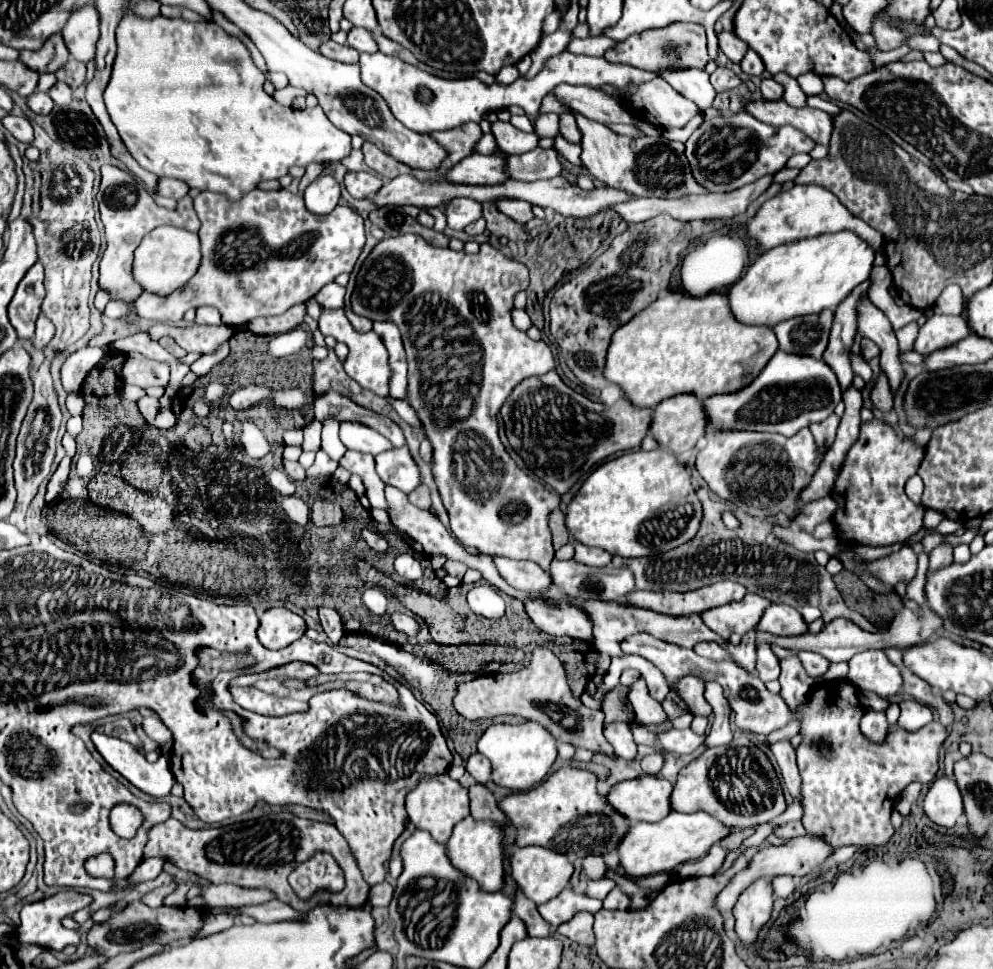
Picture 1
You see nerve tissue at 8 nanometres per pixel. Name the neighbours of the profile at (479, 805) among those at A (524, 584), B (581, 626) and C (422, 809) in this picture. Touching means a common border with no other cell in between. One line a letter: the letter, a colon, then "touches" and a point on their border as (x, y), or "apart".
A: apart
B: apart
C: touches (468, 802)

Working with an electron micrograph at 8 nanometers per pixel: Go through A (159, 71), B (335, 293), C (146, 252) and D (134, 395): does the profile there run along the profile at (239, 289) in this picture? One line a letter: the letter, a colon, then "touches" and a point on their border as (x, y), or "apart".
A: touches (226, 196)
B: touches (322, 286)
C: touches (189, 279)
D: apart

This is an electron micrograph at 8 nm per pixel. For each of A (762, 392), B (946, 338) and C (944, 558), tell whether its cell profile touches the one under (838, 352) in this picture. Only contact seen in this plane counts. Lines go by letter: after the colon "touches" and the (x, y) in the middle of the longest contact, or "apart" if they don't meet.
A: touches (834, 373)
B: apart
C: apart

